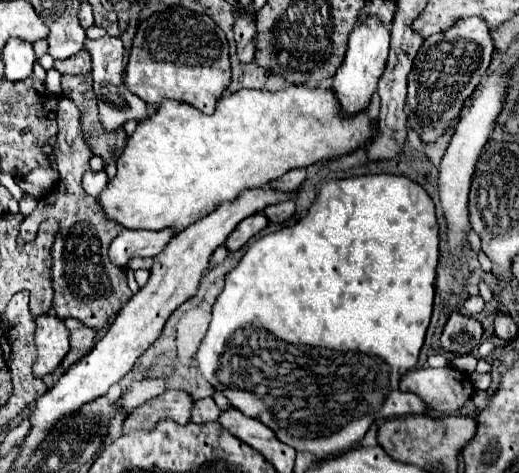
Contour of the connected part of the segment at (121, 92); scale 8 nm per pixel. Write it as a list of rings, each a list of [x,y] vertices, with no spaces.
[[[103,36],[99,40],[87,40],[85,42],[85,48],[89,50],[91,54],[91,62],[93,62],[93,68],[91,68],[91,74],[93,74],[93,88],[95,88],[95,94],[97,94],[97,100],[99,100],[99,112],[101,112],[101,122],[103,122],[103,128],[107,132],[113,132],[115,128],[123,126],[127,120],[143,120],[147,118],[147,104],[143,104],[143,100],[139,100],[135,94],[129,92],[129,88],[125,86],[123,82],[123,72],[125,72],[125,66],[123,66],[123,42],[121,38],[113,38],[113,36]]]

